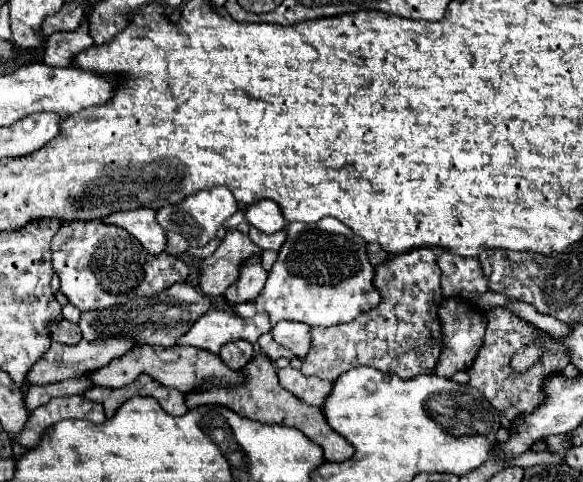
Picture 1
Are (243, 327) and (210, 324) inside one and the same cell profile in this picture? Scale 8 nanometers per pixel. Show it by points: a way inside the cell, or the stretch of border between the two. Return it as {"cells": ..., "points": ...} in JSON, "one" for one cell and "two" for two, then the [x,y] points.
{"cells":"one","points":[[225,331]]}

